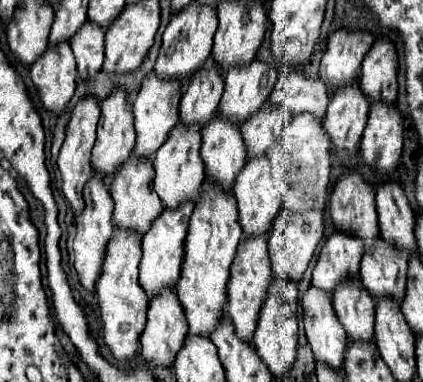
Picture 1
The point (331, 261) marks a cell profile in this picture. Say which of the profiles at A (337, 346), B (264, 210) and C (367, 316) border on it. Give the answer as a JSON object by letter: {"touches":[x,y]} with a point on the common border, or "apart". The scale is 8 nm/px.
{"A":{"touches":[320,290]},"B":"apart","C":{"touches":[344,283]}}

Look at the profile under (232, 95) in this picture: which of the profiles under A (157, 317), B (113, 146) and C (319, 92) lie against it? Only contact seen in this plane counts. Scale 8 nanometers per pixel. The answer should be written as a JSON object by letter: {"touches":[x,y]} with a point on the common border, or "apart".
{"A":"apart","B":"apart","C":{"touches":[273,87]}}

